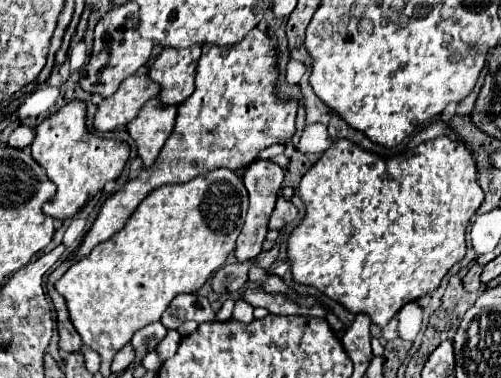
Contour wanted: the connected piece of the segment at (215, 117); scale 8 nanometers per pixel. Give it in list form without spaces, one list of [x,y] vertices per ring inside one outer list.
[[[257,27],[233,47],[213,47],[211,43],[203,45],[195,75],[195,91],[185,103],[177,107],[177,119],[173,127],[175,135],[167,139],[159,157],[149,169],[143,169],[137,179],[129,181],[121,191],[103,203],[97,221],[87,231],[75,255],[75,261],[89,255],[97,243],[107,241],[113,233],[117,233],[153,189],[167,183],[185,183],[219,167],[247,167],[265,147],[291,141],[295,133],[297,101],[293,105],[283,105],[275,97],[275,55],[275,39]]]

